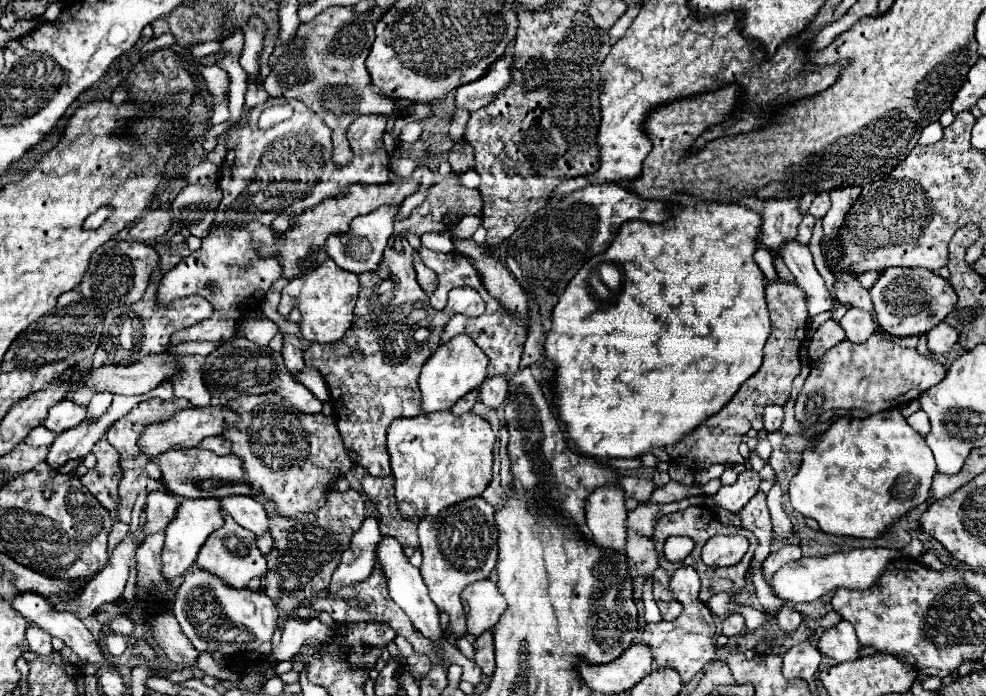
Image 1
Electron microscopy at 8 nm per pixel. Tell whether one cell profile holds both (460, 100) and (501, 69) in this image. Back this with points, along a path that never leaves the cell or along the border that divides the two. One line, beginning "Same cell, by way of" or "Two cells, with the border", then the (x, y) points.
Same cell, by way of (462, 95), (489, 86)

